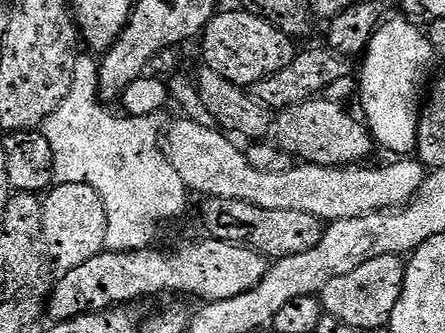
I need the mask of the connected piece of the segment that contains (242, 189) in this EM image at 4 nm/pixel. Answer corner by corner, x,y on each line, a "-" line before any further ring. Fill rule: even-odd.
178,118
174,121
162,136
162,147
166,158
170,162
170,166
174,166
174,170
178,170
178,178
182,178
182,182
188,188
189,193
196,194
201,192
201,197
211,198
217,196
218,198
234,198
235,200
241,200
242,202
250,202
254,206
262,206
262,210
298,210
301,214
314,214
319,220
325,222
331,222
334,220
341,220
342,218
358,218
359,216
365,216
371,212
383,212
389,208
403,208
407,205
408,201
414,197
421,185
424,183
424,177
426,175
426,169
419,159
416,158
396,158
391,162
393,164
384,164
381,168
364,168
368,166
341,166
339,168
327,168
326,166
318,166
317,164
305,164
303,162
297,163
290,170
282,170
278,174
262,174
262,170
254,170
254,166
250,166
247,155
243,151
240,152
231,144
228,140
229,137
225,135
220,128
214,127
212,129
204,129
196,121
187,120
185,118

